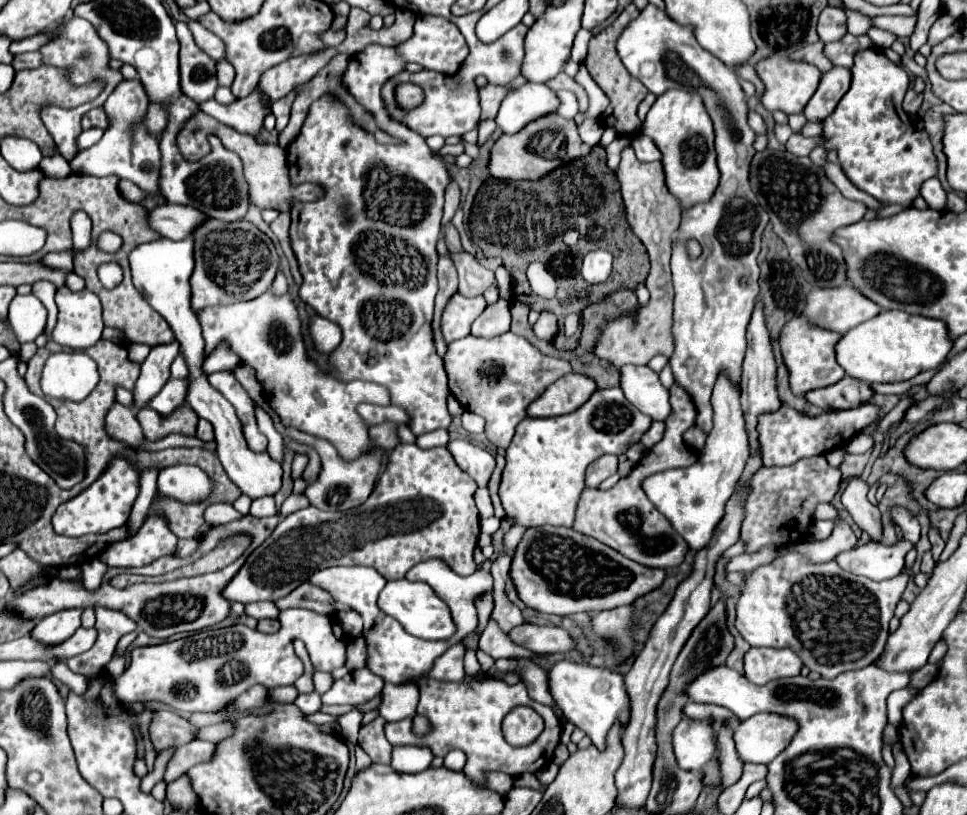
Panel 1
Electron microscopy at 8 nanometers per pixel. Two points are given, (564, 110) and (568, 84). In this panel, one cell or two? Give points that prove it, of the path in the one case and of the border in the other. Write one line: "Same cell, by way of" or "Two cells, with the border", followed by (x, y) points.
Two cells, with the border (557, 92), (564, 90), (573, 92), (577, 96), (579, 102), (579, 113)

